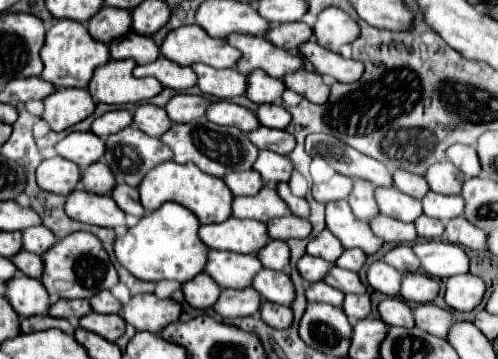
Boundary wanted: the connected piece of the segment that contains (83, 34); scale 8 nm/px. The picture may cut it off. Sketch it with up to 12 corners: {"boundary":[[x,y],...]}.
{"boundary":[[61,19],[45,35],[41,79],[87,87],[109,49],[83,23]]}

